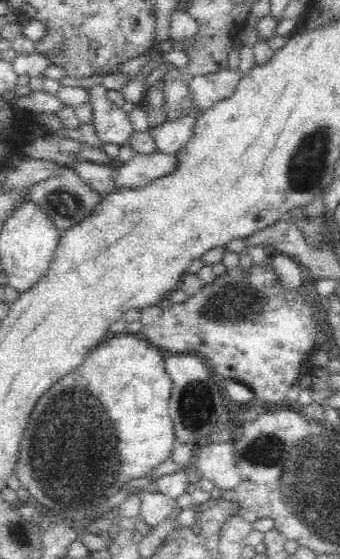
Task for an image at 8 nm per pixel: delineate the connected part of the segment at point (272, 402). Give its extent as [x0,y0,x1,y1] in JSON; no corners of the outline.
[141,258,320,410]

